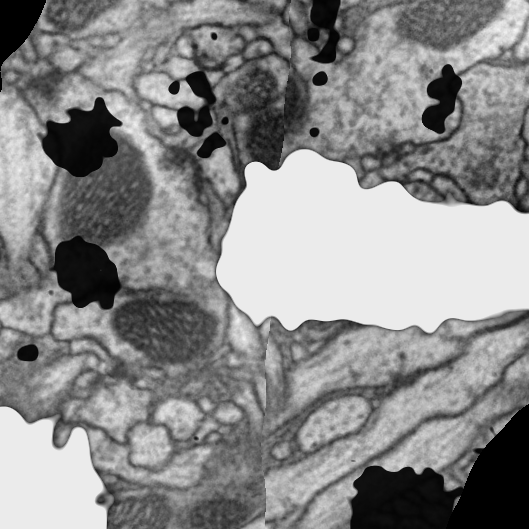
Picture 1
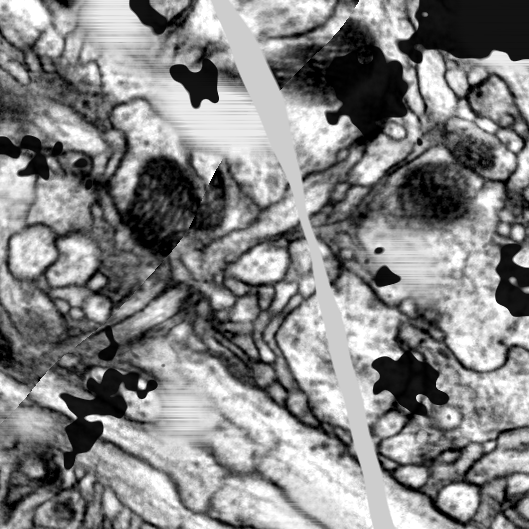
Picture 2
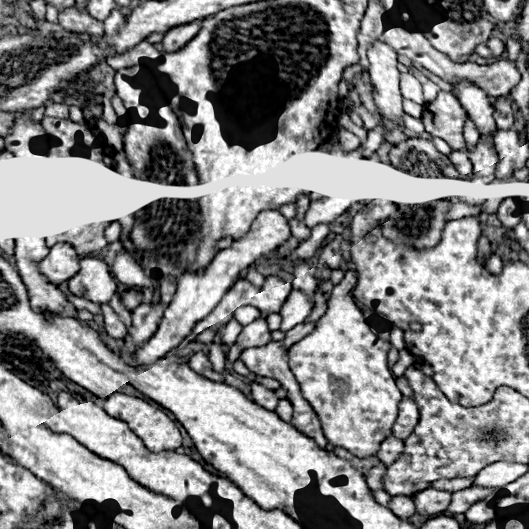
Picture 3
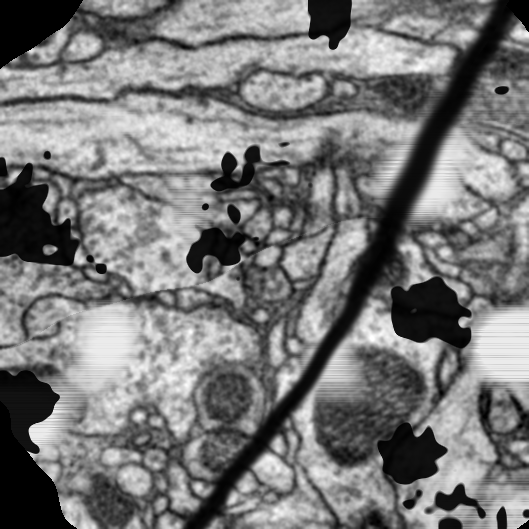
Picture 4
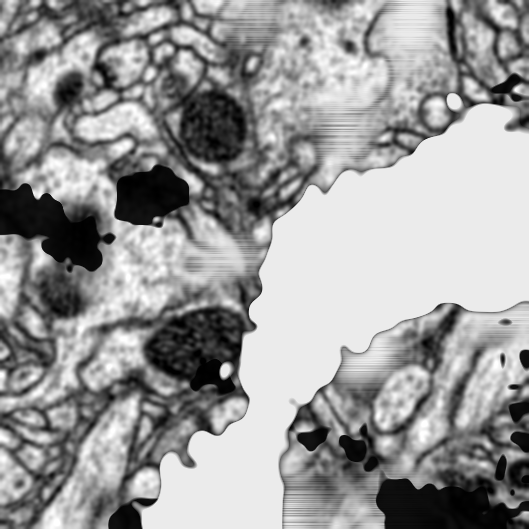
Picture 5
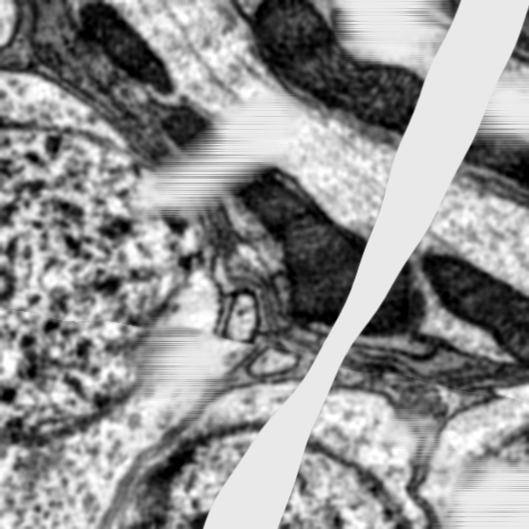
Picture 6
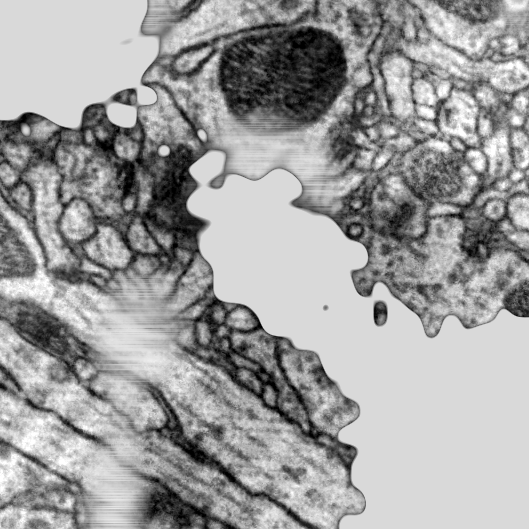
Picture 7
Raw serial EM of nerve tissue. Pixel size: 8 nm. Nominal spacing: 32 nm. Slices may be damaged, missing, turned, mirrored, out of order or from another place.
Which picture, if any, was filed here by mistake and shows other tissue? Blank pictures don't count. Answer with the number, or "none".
6

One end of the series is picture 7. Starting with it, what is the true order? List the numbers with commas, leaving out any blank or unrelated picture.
7, 3, 4, 1, 2, 5

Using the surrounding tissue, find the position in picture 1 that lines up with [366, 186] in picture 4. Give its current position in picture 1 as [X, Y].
[232, 415]

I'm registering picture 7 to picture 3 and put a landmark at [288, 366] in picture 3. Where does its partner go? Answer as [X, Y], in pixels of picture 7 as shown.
[273, 353]

